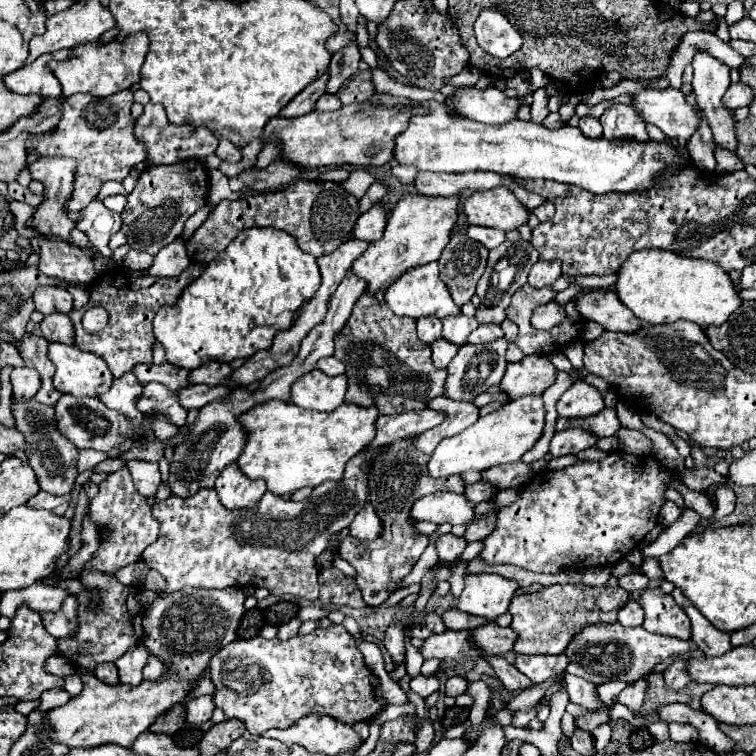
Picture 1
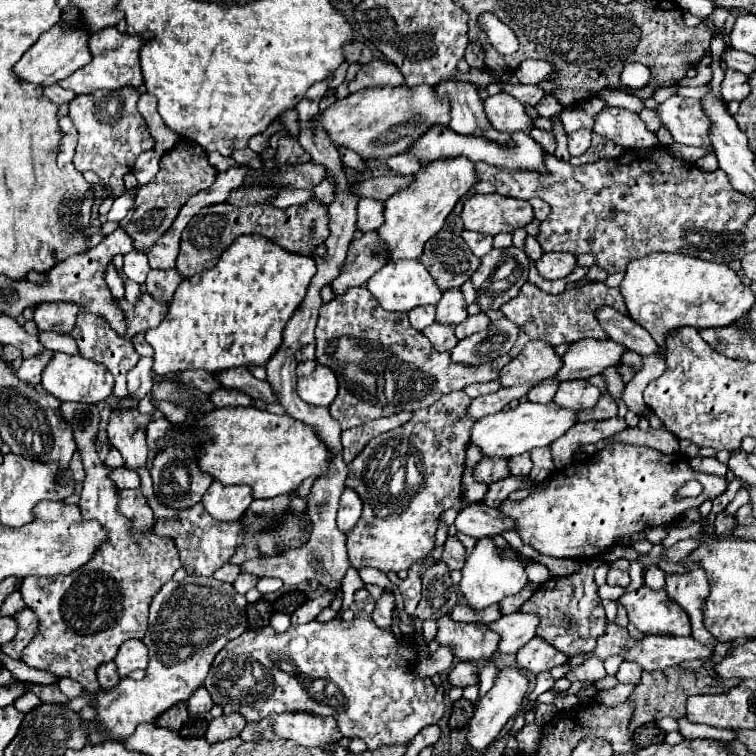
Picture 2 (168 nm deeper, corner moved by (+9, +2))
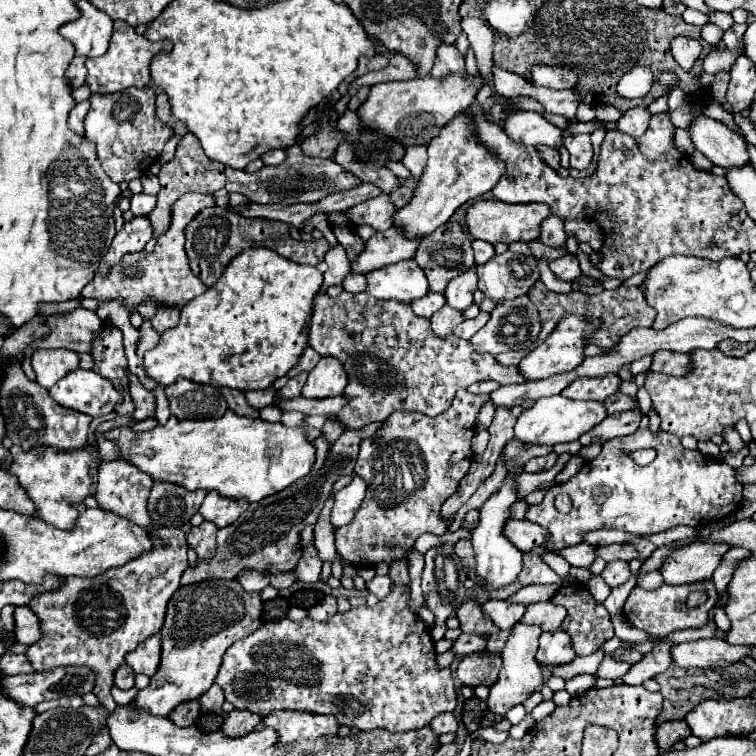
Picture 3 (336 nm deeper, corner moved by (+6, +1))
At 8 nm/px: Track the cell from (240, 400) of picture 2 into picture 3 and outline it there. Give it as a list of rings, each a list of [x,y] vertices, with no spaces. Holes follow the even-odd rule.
[[[271,386],[271,388],[265,388],[265,390],[249,390],[249,392],[245,392],[249,404],[251,404],[253,408],[257,408],[257,410],[273,404],[275,394],[277,394],[277,390],[275,390],[273,386]]]

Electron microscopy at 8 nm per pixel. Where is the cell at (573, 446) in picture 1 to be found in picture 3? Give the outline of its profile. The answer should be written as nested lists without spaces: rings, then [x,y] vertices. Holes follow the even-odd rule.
[[[629,410],[629,412],[621,412],[621,414],[611,414],[599,426],[595,426],[585,436],[581,436],[579,442],[583,446],[589,446],[593,442],[601,444],[601,442],[607,442],[607,440],[617,438],[617,436],[633,434],[639,428],[641,418],[643,418],[641,410]]]

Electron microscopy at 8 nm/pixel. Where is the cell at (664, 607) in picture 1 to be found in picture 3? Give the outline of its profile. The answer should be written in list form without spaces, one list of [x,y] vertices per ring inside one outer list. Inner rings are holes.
[[[705,580],[705,582],[695,582],[695,584],[689,584],[689,586],[669,586],[669,584],[663,584],[661,588],[657,590],[643,590],[639,586],[635,586],[623,606],[623,612],[627,616],[627,620],[635,626],[635,628],[641,628],[649,634],[655,634],[659,638],[663,636],[669,636],[671,632],[675,630],[685,630],[685,628],[701,628],[707,624],[709,620],[709,612],[711,608],[715,606],[719,594],[717,594],[717,588],[713,584],[713,580]],[[691,590],[707,590],[709,592],[709,600],[697,608],[687,608],[685,600],[687,600],[687,594]]]

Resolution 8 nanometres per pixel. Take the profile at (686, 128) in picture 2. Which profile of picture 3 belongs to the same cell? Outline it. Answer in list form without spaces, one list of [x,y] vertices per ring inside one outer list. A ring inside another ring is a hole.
[[[695,114],[689,134],[695,148],[721,168],[729,170],[751,164],[747,142],[739,134],[731,132],[725,124],[711,120],[705,114]]]

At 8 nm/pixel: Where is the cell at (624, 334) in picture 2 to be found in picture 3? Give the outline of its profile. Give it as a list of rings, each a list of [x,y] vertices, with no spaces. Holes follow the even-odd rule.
[[[655,352],[653,354],[653,372],[665,372],[669,376],[685,376],[689,374],[691,362],[689,354],[679,354],[679,352]]]

